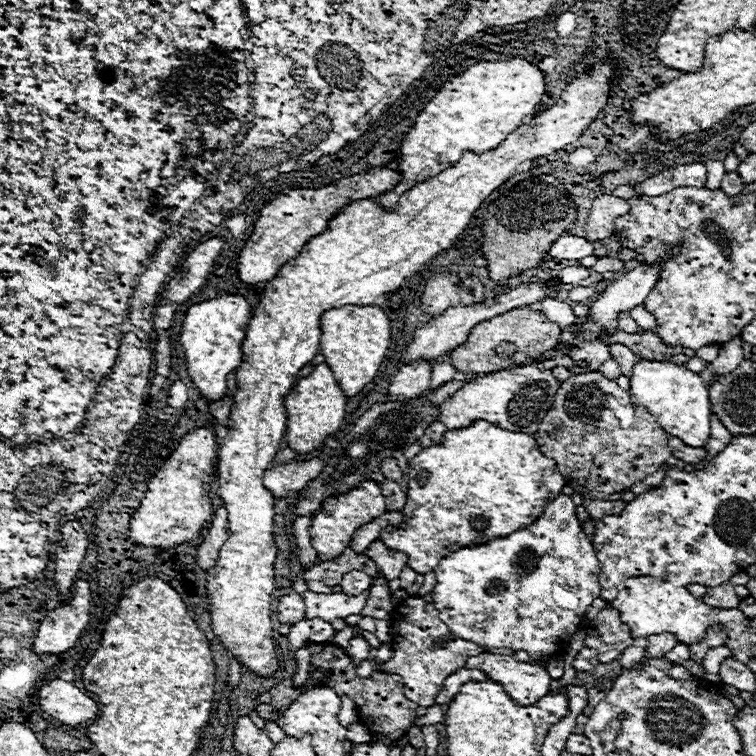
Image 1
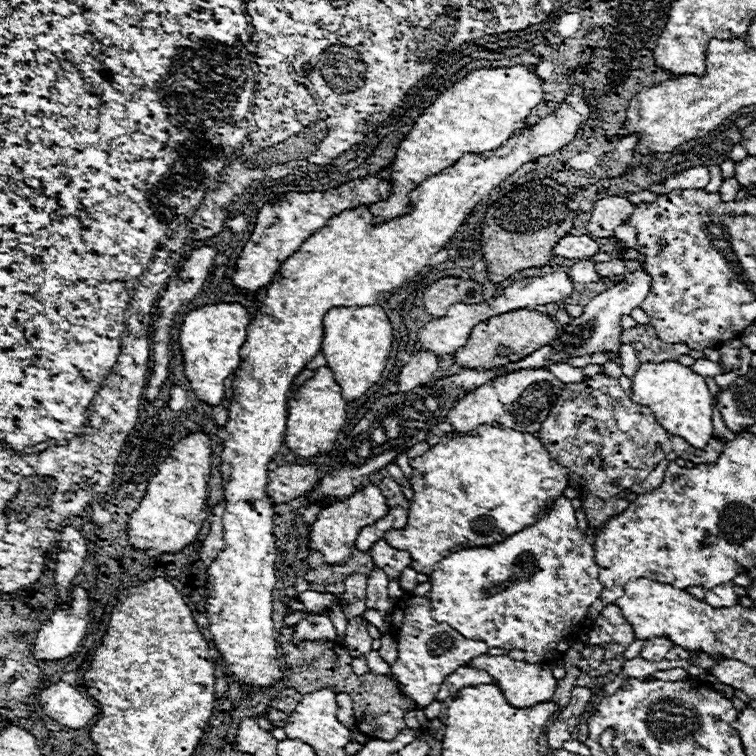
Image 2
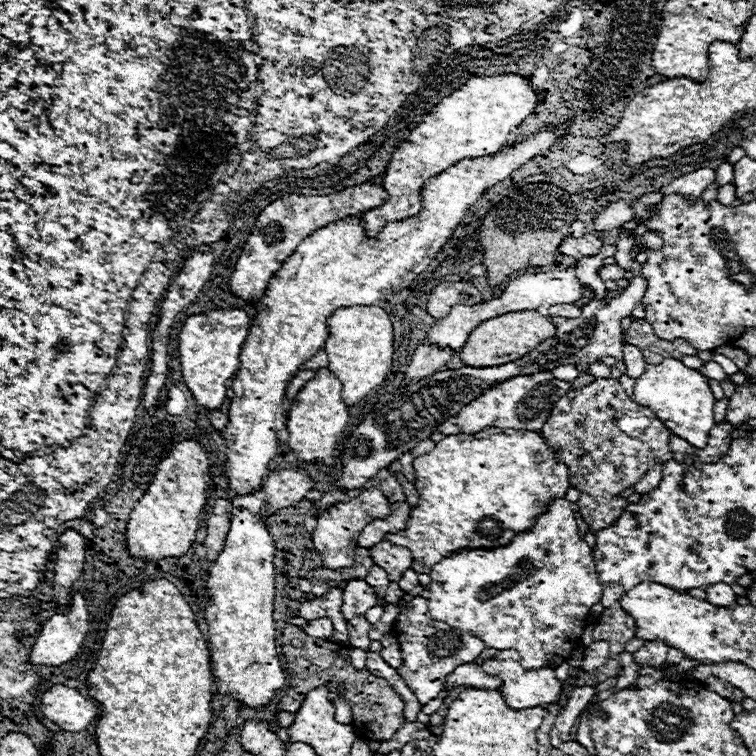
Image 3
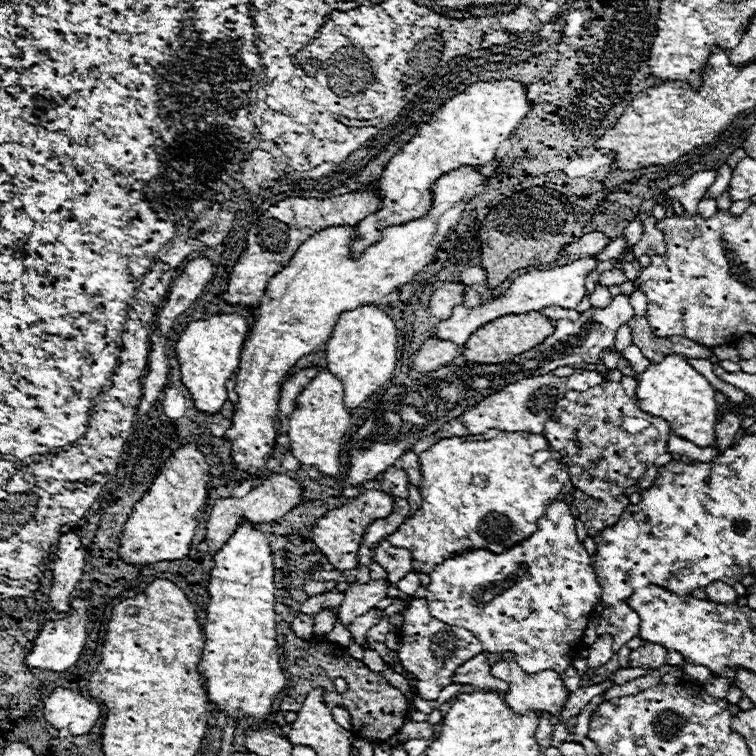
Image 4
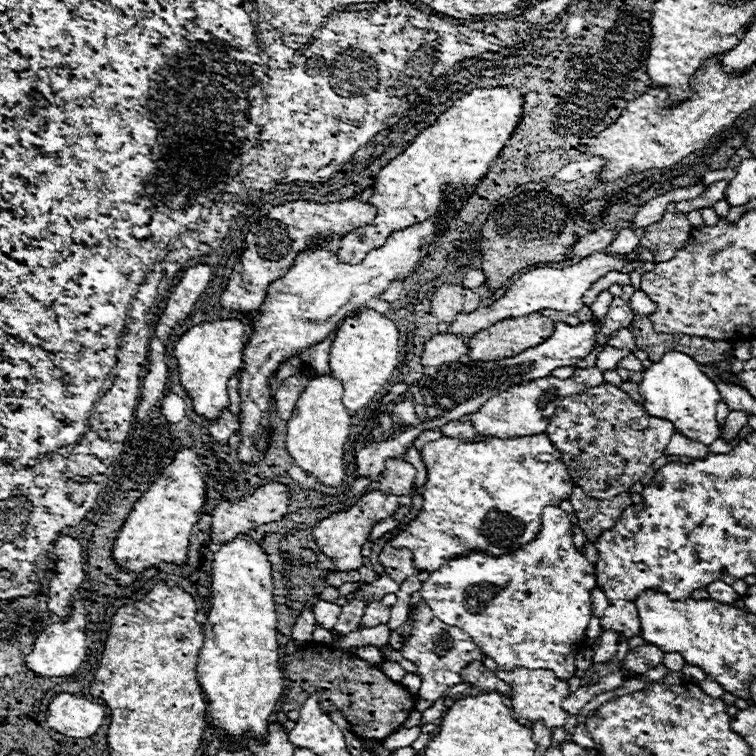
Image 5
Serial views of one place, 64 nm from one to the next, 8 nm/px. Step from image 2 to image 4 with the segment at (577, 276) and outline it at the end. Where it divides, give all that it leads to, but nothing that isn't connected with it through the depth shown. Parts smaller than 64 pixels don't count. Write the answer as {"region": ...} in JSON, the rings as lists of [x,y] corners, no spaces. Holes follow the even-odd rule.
{"region":[[[618,236],[616,240],[612,240],[600,254],[596,254],[598,260],[610,260],[610,258],[618,258],[620,254],[626,252],[626,238]],[[596,286],[590,296],[590,304],[596,308],[606,308],[606,304],[610,304],[610,300],[612,300],[612,296],[610,296],[608,288],[604,288],[604,286]]]}

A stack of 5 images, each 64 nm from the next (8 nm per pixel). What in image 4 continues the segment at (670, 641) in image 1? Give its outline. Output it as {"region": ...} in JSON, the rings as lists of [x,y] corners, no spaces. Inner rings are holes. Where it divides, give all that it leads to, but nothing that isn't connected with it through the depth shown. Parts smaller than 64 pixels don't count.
{"region":[[[646,644],[630,654],[630,666],[634,668],[660,668],[666,660],[666,648],[660,644]]]}

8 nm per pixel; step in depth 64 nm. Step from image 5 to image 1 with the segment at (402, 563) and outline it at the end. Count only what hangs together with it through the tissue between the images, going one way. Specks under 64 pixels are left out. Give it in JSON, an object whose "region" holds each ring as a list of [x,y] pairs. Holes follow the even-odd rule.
{"region":[[[376,540],[366,552],[364,552],[370,560],[376,562],[378,570],[388,578],[394,580],[400,576],[402,568],[408,564],[408,556],[404,552],[394,552],[392,548],[384,546],[382,540]]]}

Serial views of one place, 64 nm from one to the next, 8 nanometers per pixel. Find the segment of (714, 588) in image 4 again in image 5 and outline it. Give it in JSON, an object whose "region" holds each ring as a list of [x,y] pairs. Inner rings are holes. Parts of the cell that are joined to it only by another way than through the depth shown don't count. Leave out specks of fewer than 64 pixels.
{"region":[[[716,580],[714,584],[708,584],[708,586],[706,586],[706,592],[710,594],[712,600],[722,602],[722,604],[734,604],[734,602],[740,598],[740,596],[732,590],[732,586],[726,584],[726,582],[722,582],[722,580]]]}

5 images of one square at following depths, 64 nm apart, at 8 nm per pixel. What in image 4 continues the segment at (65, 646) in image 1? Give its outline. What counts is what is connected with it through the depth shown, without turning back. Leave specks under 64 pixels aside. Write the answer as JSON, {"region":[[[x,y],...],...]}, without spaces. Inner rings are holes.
{"region":[[[76,598],[74,600],[74,612],[62,620],[50,620],[44,624],[40,636],[34,642],[34,648],[30,650],[30,654],[26,656],[26,664],[30,668],[40,668],[40,670],[52,670],[52,672],[66,672],[72,666],[76,666],[76,662],[80,660],[80,654],[84,650],[84,642],[86,642],[86,626],[88,626],[88,612],[84,606],[84,600]]]}

